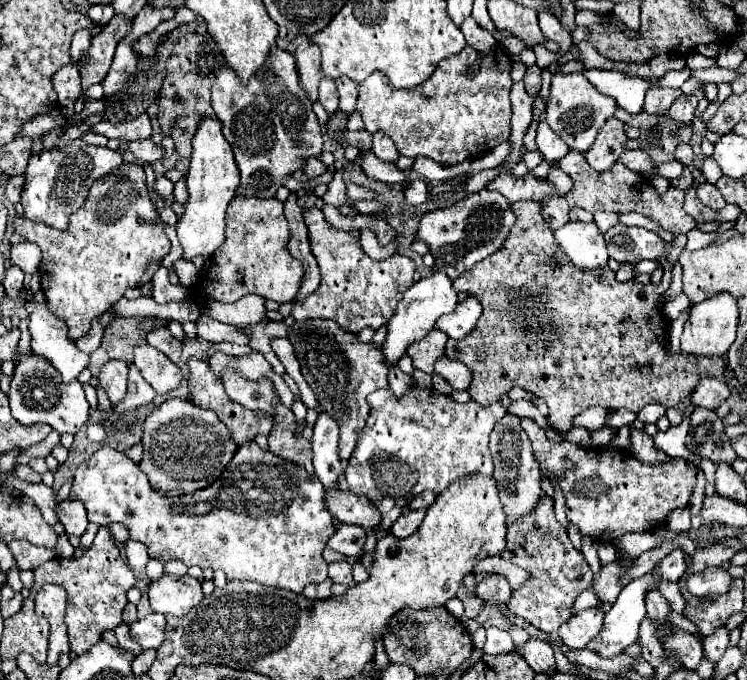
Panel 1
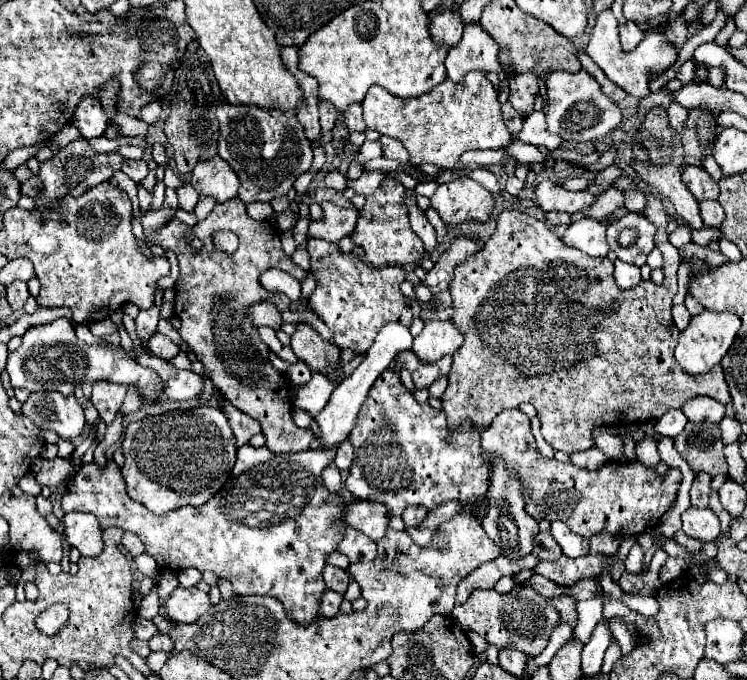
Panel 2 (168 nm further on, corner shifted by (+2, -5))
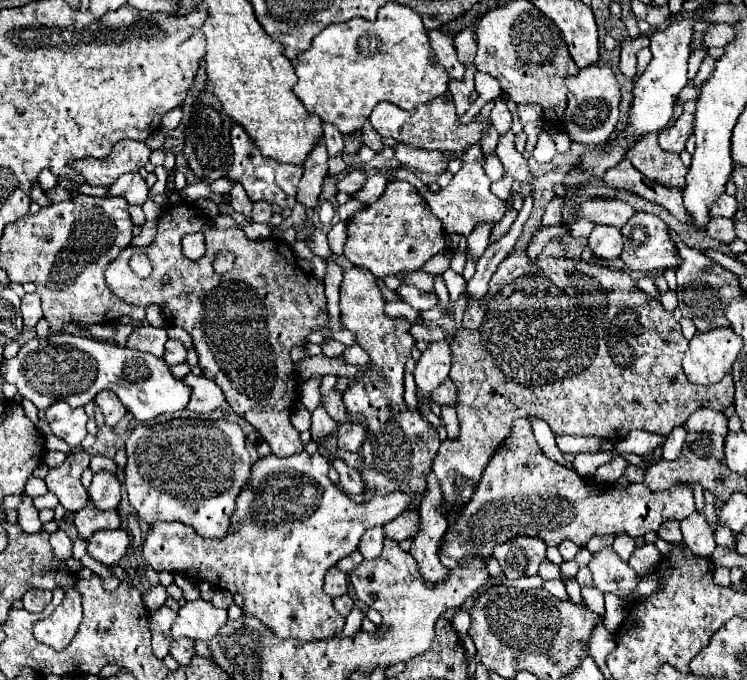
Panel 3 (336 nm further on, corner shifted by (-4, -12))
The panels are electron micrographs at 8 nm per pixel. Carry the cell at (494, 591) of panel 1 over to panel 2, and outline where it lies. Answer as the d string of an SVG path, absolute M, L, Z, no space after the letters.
M531 587L515 589L505 595L497 593L495 589L477 589L469 597L469 601L453 609L453 617L459 621L461 627L477 631L497 649L515 647L527 657L537 657L547 647L551 631L559 625L559 613L555 613L555 609L547 605L547 599L535 593Z

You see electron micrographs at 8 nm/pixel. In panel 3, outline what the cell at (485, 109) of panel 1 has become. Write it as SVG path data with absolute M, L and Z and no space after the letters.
M443 98L431 100L429 104L419 104L413 110L401 110L399 106L393 106L391 102L379 102L369 118L373 128L383 136L383 138L395 138L403 144L415 146L415 148L425 148L425 150L441 150L441 152L451 152L451 154L463 154L469 144L479 144L481 140L481 130L489 126L489 120L477 122L471 120L465 126L459 126L459 116L455 114L455 106L451 102L445 102Z

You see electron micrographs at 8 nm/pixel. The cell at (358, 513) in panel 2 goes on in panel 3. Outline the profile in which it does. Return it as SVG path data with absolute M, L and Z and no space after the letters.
M413 510L413 512L403 512L401 516L397 516L397 520L391 520L383 528L385 528L387 538L401 542L407 538L415 538L415 534L419 532L419 524L421 524L421 518Z

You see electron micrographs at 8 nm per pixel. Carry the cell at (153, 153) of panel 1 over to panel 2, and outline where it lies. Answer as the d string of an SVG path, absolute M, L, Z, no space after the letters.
M125 159L125 163L123 163L121 171L123 171L123 173L127 173L133 181L137 181L137 183L139 183L141 179L145 179L145 177L147 177L149 167L147 167L147 161L145 161L145 159L139 159L139 161Z

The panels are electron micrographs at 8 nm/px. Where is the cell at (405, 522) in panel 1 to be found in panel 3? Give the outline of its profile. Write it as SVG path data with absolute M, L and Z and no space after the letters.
M525 418L513 422L513 432L505 442L511 446L511 450L497 452L489 460L489 466L483 472L481 484L477 486L477 492L459 512L457 524L453 524L453 528L447 532L445 544L441 546L441 552L445 556L457 558L457 560L467 558L467 556L489 558L497 544L503 544L505 540L511 540L515 536L541 538L547 546L559 546L563 540L571 540L577 546L587 546L589 538L595 534L627 532L629 536L637 538L637 536L645 536L651 530L659 530L659 526L667 520L685 520L695 510L693 492L687 484L675 484L663 492L651 492L645 484L629 484L627 488L619 488L611 484L611 488L605 486L605 492L597 490L595 488L597 484L589 484L571 468L565 468L557 464L555 460L549 460L547 456L543 456L543 452L539 450L535 442L531 422Z

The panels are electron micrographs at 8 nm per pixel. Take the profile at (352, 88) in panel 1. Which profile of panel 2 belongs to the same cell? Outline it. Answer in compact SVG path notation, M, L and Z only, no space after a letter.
M353 103L343 115L345 115L345 125L347 125L349 131L365 131L363 117L361 117L361 105L359 103Z

